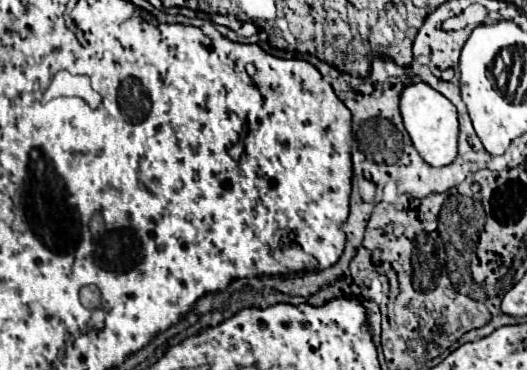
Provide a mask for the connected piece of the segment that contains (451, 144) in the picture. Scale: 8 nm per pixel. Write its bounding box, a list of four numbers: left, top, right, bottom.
[400,83,458,167]

